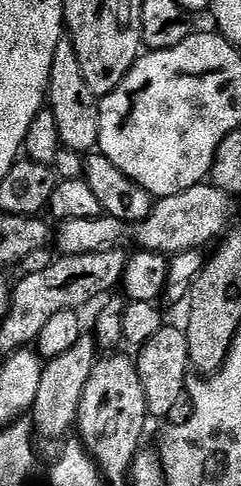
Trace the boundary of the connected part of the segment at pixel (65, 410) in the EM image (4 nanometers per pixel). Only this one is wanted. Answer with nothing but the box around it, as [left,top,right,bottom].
[31,334,99,440]

